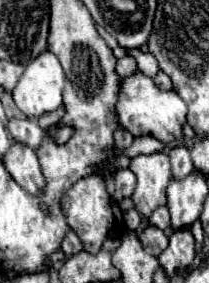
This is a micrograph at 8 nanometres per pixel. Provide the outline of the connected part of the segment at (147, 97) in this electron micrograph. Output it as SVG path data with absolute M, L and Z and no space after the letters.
M137 71L121 81L117 117L119 125L125 127L133 137L153 135L163 143L173 143L183 137L183 127L187 125L187 103L175 91L157 89L151 77Z

